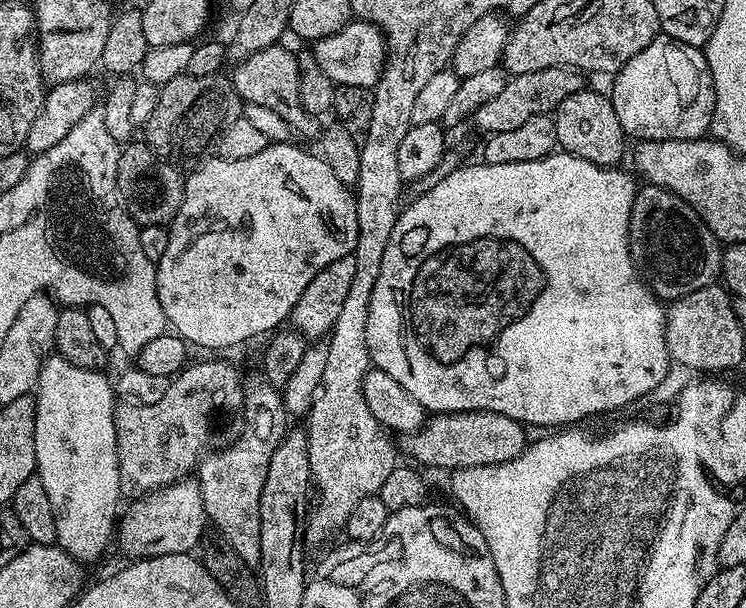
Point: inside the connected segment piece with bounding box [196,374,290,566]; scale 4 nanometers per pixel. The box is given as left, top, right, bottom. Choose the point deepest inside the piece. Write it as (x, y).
(230, 482)

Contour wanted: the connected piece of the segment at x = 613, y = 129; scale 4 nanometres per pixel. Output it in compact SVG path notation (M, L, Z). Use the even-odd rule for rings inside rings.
M581 90L570 94L556 107L556 142L563 151L572 156L582 158L586 162L594 162L603 168L611 168L621 163L624 156L626 137L618 122L618 114L614 114L614 106L607 95L600 92Z

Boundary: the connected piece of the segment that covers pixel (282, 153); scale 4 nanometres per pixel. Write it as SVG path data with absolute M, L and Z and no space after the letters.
M269 142L266 150L254 154L250 158L238 158L237 160L211 158L212 160L206 161L201 168L194 169L190 174L187 173L182 206L168 228L166 254L162 254L162 258L155 261L155 265L156 293L158 302L164 311L167 327L175 335L181 336L189 345L197 344L200 348L232 348L235 344L244 344L247 340L262 335L263 332L268 334L279 329L283 325L280 323L283 320L285 323L291 317L298 298L302 298L302 290L306 290L306 286L310 286L310 282L314 282L314 274L318 274L323 268L330 266L330 262L338 262L338 258L355 253L358 238L358 214L353 189L349 185L343 184L338 178L338 174L334 174L334 170L330 170L330 166L326 166L323 156L315 151L312 152L299 148L294 142Z

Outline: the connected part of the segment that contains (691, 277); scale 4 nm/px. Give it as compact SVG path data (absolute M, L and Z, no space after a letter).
M645 183L636 193L634 206L630 210L628 245L640 275L661 301L680 300L686 294L694 294L694 290L702 290L702 286L717 283L720 276L721 241L716 239L701 216L686 202L682 202L682 198L678 198L678 194L657 184Z

